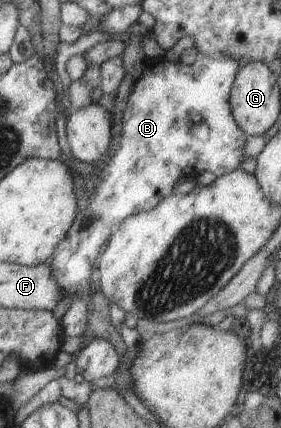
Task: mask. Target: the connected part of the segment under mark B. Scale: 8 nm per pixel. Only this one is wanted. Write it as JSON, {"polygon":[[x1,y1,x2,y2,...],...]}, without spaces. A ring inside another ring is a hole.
{"polygon":[[197,53,191,65,185,65,177,60,168,62,162,57,156,63,144,66,140,79,132,86,128,94,124,111,122,111,122,129,118,135,118,149,98,179,94,182,92,197,84,211,76,210,76,217,66,231,64,237,56,243,56,249,49,259,50,271,58,289,70,297,68,309,61,317,61,327,64,336,78,337,86,330,88,303,90,303,90,277,95,270,97,257,102,243,106,243,116,226,128,215,138,211,148,211,158,205,160,199,172,193,178,180,195,179,203,171,214,173,215,177,230,173,240,167,244,157,244,142,246,134,236,125,232,117,229,101,230,88,240,66,238,61,218,53,214,57]]}

